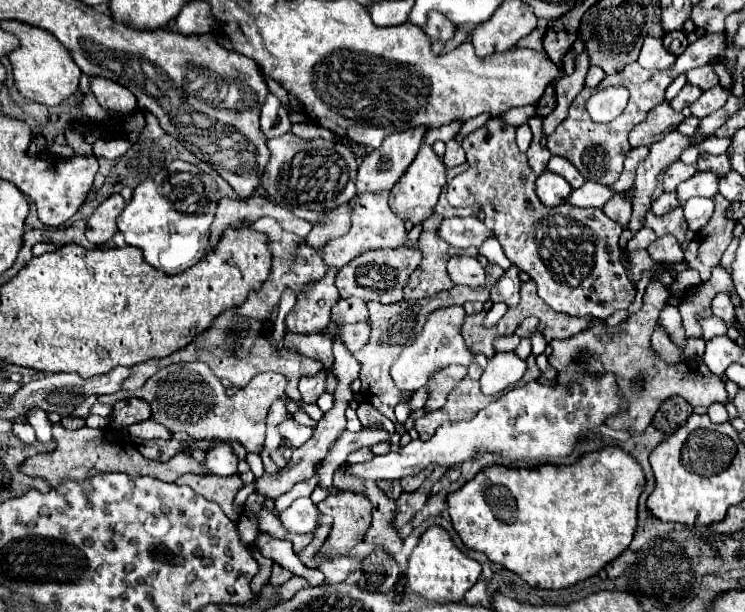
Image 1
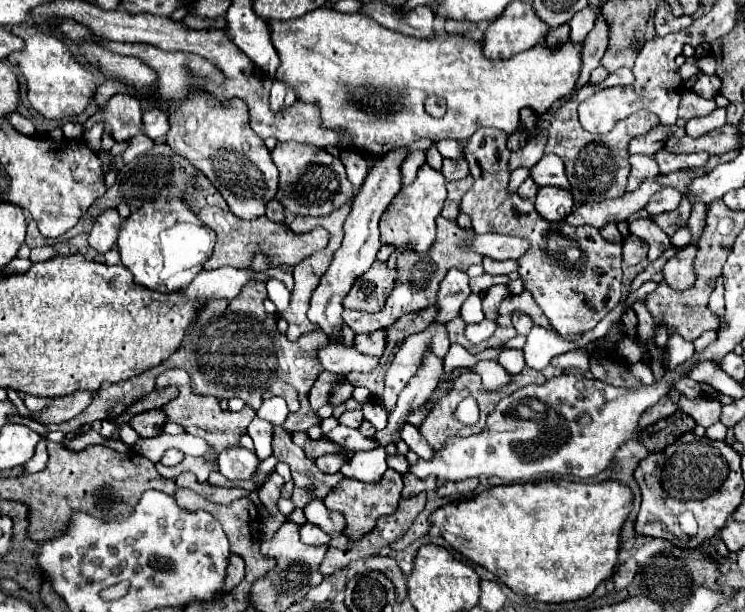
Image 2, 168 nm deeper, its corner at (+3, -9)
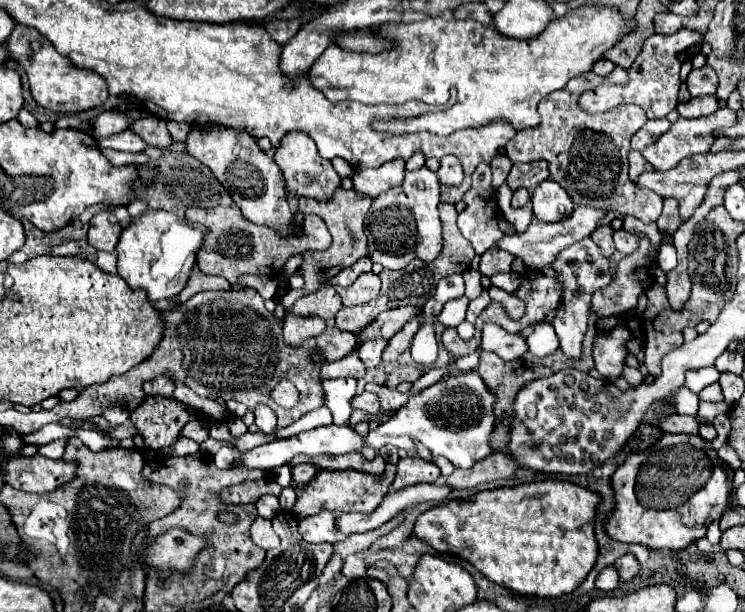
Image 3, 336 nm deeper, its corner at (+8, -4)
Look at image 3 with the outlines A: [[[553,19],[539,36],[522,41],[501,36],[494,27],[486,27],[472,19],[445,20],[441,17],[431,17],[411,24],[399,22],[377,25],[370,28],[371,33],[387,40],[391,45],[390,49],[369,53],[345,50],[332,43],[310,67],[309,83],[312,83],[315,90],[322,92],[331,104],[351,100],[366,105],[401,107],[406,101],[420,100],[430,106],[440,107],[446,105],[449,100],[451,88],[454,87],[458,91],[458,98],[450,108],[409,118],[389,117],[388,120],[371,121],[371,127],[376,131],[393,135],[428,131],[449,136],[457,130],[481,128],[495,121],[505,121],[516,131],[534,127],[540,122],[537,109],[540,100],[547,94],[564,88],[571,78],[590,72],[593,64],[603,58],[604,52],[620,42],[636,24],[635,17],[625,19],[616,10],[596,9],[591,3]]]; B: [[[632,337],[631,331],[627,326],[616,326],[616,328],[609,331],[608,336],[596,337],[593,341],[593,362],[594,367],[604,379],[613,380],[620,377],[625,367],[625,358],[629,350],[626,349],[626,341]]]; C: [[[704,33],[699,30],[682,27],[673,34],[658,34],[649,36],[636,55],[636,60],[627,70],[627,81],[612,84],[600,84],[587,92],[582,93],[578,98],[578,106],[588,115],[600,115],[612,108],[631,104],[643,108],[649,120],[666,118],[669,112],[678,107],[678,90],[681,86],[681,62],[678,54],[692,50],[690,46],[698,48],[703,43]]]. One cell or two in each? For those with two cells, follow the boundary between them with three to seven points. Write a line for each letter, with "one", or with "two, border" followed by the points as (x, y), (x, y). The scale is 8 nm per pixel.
A: one
B: one
C: one

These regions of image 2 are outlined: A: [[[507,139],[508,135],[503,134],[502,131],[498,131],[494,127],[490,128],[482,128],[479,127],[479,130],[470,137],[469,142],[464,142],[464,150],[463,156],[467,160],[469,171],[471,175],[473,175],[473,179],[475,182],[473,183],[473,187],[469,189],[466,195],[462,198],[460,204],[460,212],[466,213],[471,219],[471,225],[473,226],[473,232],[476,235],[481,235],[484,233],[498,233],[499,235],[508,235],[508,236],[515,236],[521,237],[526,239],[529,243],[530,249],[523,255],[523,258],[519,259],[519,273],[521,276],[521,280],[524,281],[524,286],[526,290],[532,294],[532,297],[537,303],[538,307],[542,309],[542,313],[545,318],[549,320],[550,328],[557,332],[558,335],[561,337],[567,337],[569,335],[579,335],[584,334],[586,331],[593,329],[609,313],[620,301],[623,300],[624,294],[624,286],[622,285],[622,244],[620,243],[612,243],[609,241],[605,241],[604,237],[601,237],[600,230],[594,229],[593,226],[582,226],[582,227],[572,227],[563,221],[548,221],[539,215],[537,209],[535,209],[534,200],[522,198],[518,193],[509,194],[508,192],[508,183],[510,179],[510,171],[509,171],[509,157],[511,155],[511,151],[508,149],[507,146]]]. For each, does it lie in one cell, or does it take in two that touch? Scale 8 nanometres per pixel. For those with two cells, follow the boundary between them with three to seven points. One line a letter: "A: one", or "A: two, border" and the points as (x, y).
A: one

